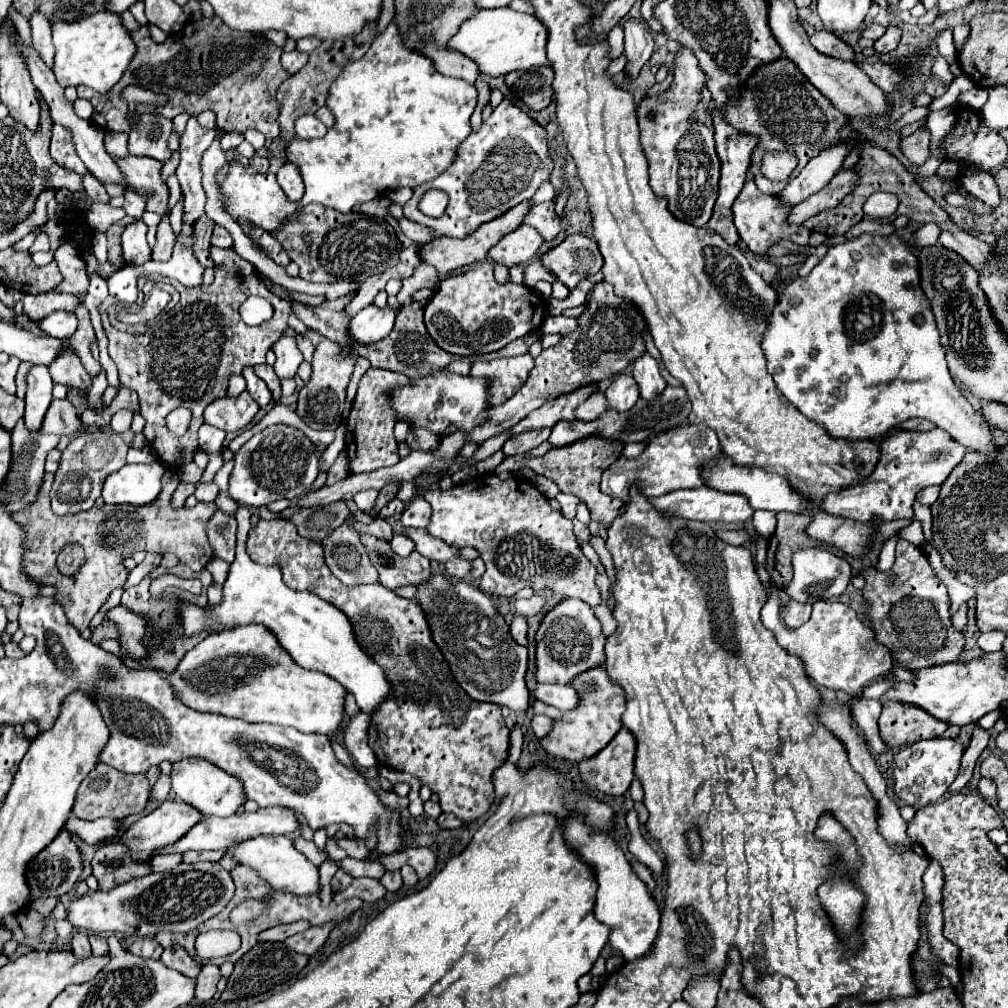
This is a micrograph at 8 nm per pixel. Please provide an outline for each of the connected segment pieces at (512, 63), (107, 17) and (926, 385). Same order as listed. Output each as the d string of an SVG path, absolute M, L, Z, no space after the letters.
M484 9L476 17L462 23L460 31L452 37L448 47L470 57L478 65L480 73L498 77L516 69L550 65L546 59L546 41L548 29L536 15L518 13L512 9Z
M96 11L96 15L84 15L84 19L76 19L76 23L64 23L60 19L52 19L50 23L56 49L54 73L60 87L86 85L98 93L108 93L120 81L136 53L136 45L116 13Z
M862 233L860 237L856 237L852 241L844 241L840 245L832 245L828 249L828 253L824 255L824 259L806 277L796 277L778 295L778 303L774 307L772 319L770 319L768 329L764 333L764 339L762 339L762 349L764 349L766 357L768 357L768 373L774 377L776 387L780 389L780 393L802 415L806 415L810 421L822 423L832 437L878 439L878 437L886 435L892 427L896 427L898 423L904 423L906 419L924 417L924 419L932 421L936 427L948 431L952 435L952 439L956 439L968 451L976 451L976 453L982 453L982 455L998 455L1000 453L1000 445L994 443L994 437L990 433L988 423L982 419L982 415L976 411L976 407L962 395L960 387L954 383L954 379L948 373L944 347L940 345L940 333L938 333L938 327L936 327L936 319L932 315L932 305L928 303L928 297L924 295L924 291L920 287L920 269L918 267L920 265L918 265L916 255L912 253L910 245L898 233L892 233L888 237Z

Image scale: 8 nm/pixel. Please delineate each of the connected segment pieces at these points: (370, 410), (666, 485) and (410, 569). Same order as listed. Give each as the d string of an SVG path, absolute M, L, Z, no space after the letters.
M370 367L358 385L358 395L354 399L350 417L346 421L346 453L350 461L350 473L374 471L380 467L392 467L400 461L398 443L394 439L394 423L396 413L390 407L388 391L394 385L406 383L408 377L402 373L392 373L386 369Z
M678 425L648 441L638 459L620 457L616 463L612 463L612 467L608 467L602 475L600 491L628 503L628 491L632 485L636 485L646 497L658 497L676 489L694 489L702 485L700 465L718 453L720 443L716 431L712 431L708 425Z
M358 533L364 547L368 547L368 557L372 565L378 569L380 583L388 589L396 589L400 585L420 585L432 575L430 559L412 551L408 557L400 557L390 549L386 539L372 537L368 533Z

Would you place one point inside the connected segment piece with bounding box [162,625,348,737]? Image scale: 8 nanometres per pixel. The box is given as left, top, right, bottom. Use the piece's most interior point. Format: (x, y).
(244, 674)

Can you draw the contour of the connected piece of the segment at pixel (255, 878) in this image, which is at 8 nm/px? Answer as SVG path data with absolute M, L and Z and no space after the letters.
M236 865L230 875L236 883L236 895L230 901L230 907L236 907L244 899L268 899L268 895L272 895L270 887L262 881L260 875L256 875L256 871L252 871L252 867Z

